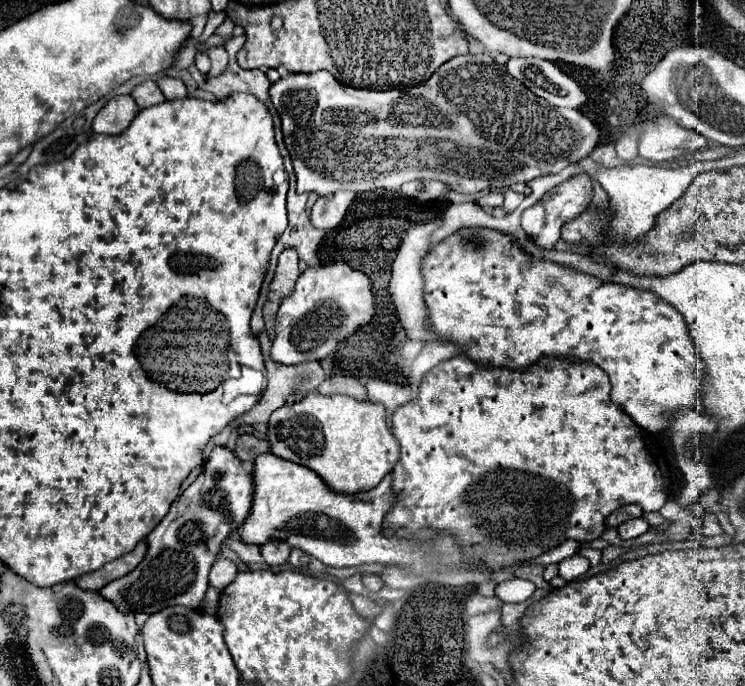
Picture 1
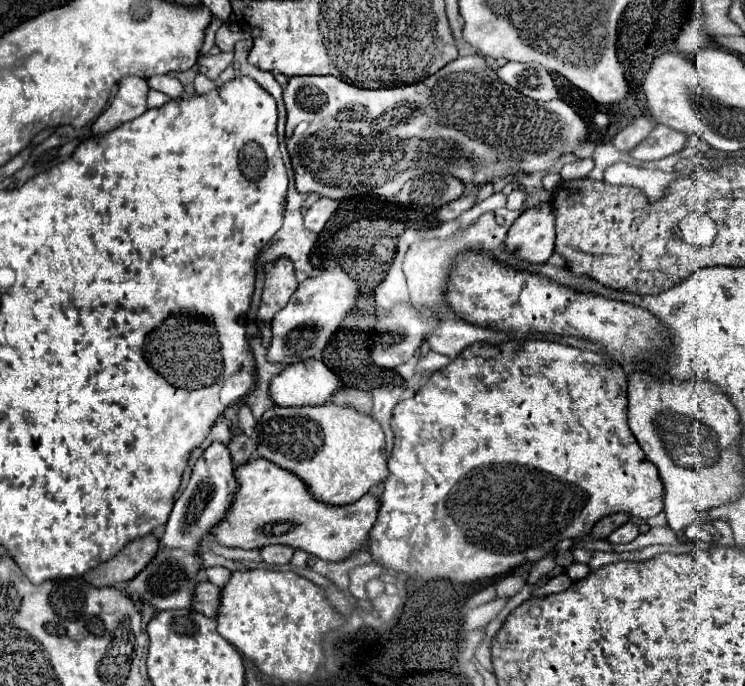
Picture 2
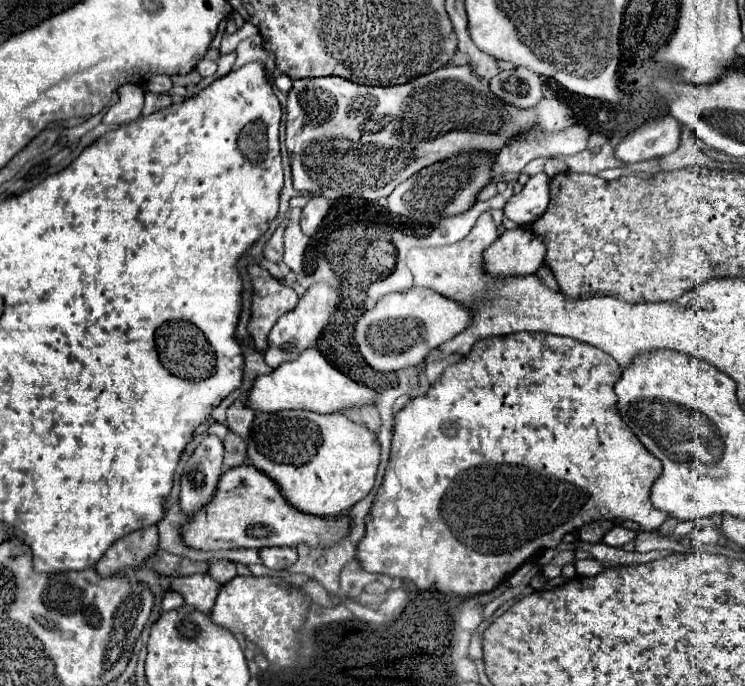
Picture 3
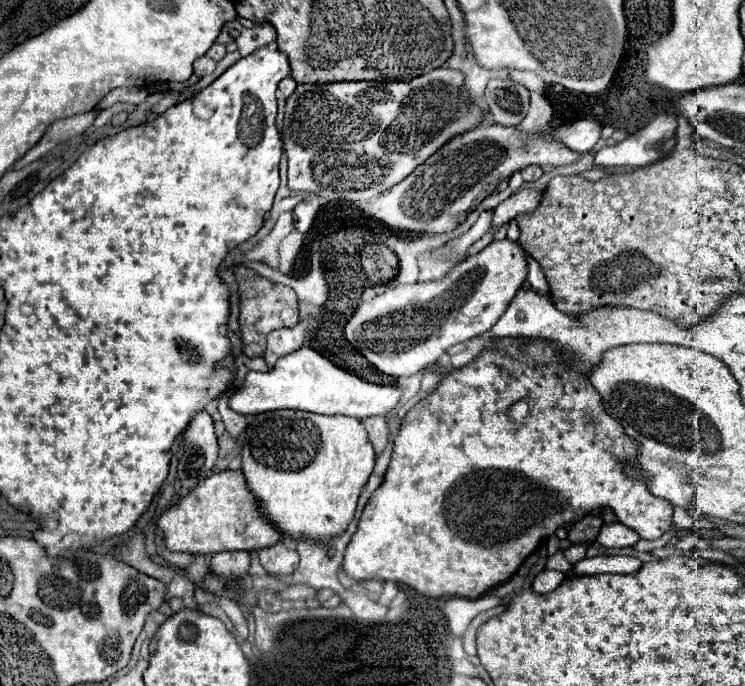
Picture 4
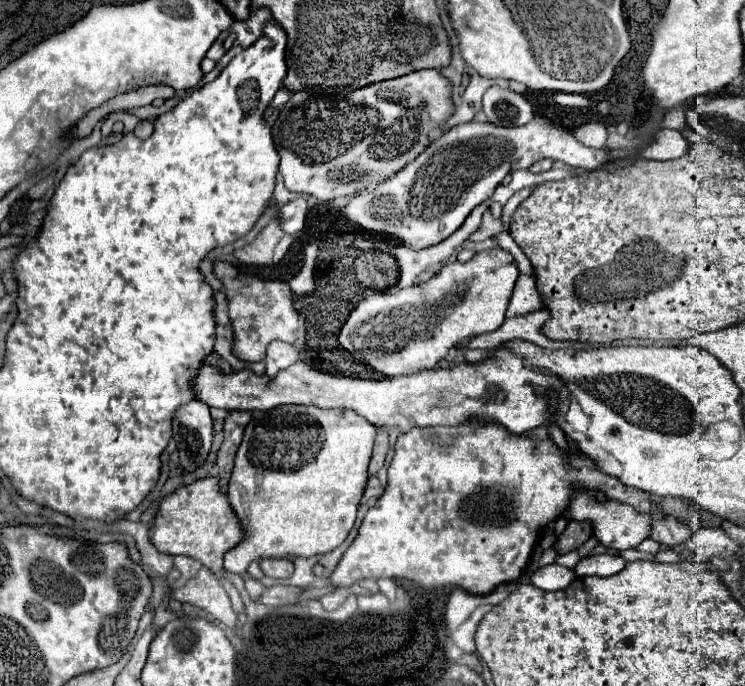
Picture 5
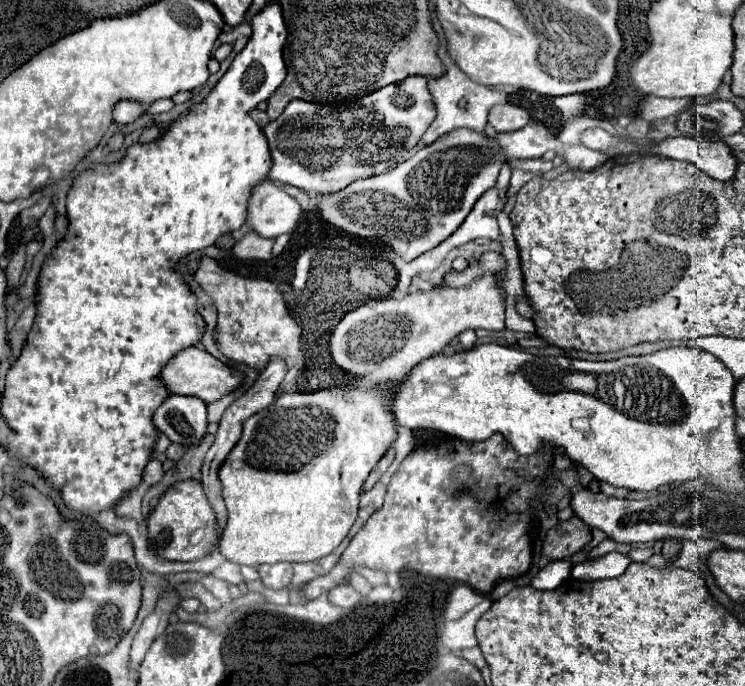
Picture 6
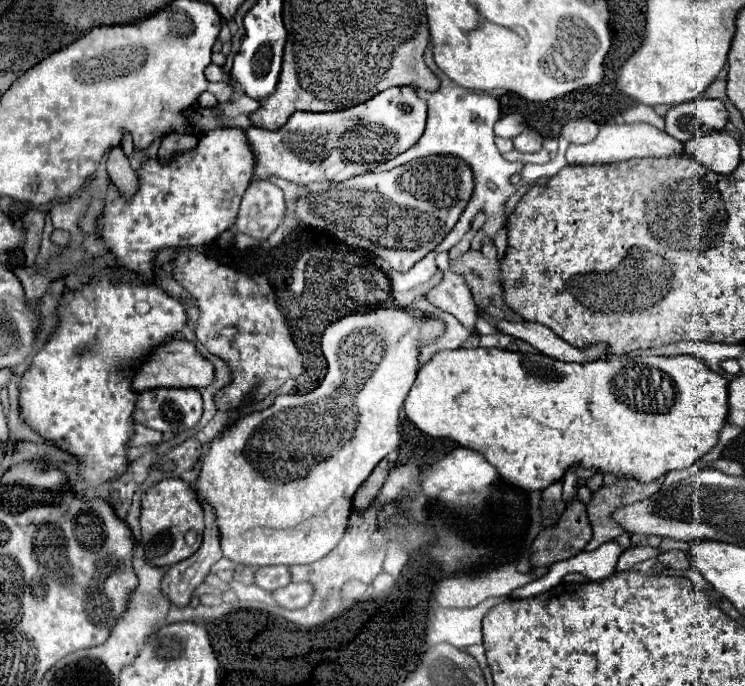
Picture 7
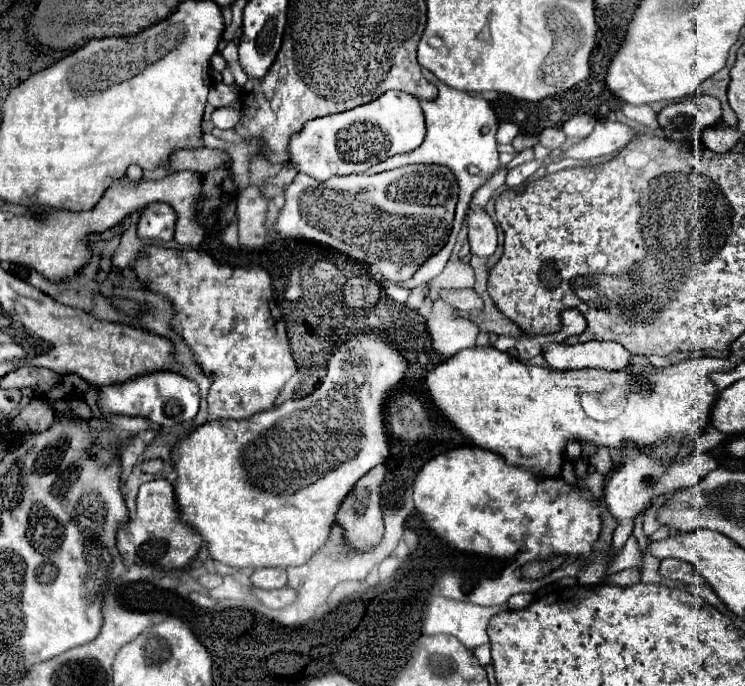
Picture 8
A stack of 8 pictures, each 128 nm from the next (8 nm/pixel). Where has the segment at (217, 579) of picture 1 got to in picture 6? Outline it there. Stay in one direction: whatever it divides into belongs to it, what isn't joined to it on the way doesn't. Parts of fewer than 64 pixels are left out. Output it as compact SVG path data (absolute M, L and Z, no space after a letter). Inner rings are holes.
M486 252L482 254L480 264L468 266L464 272L448 272L444 278L444 284L440 288L434 288L430 292L414 292L404 296L402 300L396 298L382 298L382 300L368 300L366 304L358 306L356 310L348 312L340 324L332 330L330 334L330 342L328 342L328 350L330 356L334 360L334 364L338 368L344 370L344 374L356 378L356 382L352 384L354 388L324 388L324 390L316 390L316 392L300 392L300 394L280 394L274 398L274 402L260 410L258 414L250 416L244 426L242 426L242 438L238 440L238 444L232 448L232 452L226 456L226 460L220 464L218 468L218 478L222 482L222 498L226 502L228 508L228 522L224 528L224 534L220 538L218 550L236 564L248 564L248 566L260 566L260 564L276 564L276 562L314 562L318 558L328 556L332 550L336 550L340 546L340 542L346 538L348 530L352 528L356 514L358 514L358 498L360 498L360 490L364 480L368 478L370 470L376 466L376 462L388 452L388 448L392 446L392 442L396 440L398 432L396 432L396 420L392 414L392 392L394 388L404 382L408 378L408 372L420 364L422 360L440 354L442 346L446 346L450 340L458 338L460 332L472 328L484 328L484 330L504 330L504 290L498 286L498 272L504 268L504 258L502 254L496 252Z

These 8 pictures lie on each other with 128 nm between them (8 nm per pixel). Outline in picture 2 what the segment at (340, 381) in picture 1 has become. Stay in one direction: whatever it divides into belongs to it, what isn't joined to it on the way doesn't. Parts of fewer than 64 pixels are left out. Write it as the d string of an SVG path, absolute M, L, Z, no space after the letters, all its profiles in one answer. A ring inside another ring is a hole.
M344 388L344 392L336 392L332 402L338 404L338 406L352 406L354 410L358 410L362 414L372 414L370 392L364 392L364 390L358 390L358 388Z

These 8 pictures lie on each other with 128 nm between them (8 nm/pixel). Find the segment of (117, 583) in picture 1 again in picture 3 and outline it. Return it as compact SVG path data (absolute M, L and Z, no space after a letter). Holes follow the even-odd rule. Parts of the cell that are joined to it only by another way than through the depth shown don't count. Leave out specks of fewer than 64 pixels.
M212 434L206 436L188 458L180 478L180 506L188 516L192 516L196 508L202 508L212 498L222 474L222 458L222 440ZM166 592L164 598L162 598L162 608L168 612L168 610L176 610L184 604L184 598L178 594L178 592Z

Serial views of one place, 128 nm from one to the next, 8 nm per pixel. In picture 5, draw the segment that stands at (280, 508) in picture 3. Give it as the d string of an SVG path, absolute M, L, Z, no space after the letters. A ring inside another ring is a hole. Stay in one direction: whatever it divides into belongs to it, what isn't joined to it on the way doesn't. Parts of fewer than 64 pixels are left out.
M202 478L188 486L178 488L160 502L156 520L150 528L152 544L170 556L188 556L210 568L216 576L222 576L222 556L238 540L242 540L242 528L236 520L228 498L218 492L218 478Z

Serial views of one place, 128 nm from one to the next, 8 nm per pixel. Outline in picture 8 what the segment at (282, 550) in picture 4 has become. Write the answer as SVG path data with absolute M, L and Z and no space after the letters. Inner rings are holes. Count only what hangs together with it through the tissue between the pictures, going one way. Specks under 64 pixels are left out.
M258 568L250 576L252 586L272 590L286 586L286 570L284 568Z

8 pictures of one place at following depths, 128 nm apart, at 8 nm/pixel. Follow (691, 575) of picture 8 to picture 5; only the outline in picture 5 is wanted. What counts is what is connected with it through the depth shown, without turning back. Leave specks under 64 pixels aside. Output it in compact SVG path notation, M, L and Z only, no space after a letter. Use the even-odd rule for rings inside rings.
M462 424L458 428L412 428L396 442L396 452L388 468L388 484L376 506L372 506L360 528L356 540L342 554L338 566L330 574L328 582L338 586L352 586L364 578L406 578L418 582L424 588L458 586L472 594L490 594L504 582L516 582L534 548L540 526L556 520L570 504L576 488L600 490L610 500L632 504L638 512L652 512L652 540L664 546L676 546L692 536L692 530L680 524L672 516L664 516L662 510L650 502L648 494L622 486L612 476L600 476L592 468L592 460L584 460L580 454L572 454L572 460L564 462L564 456L556 452L556 444L550 442L548 428L536 428L526 436L512 436L500 424Z

